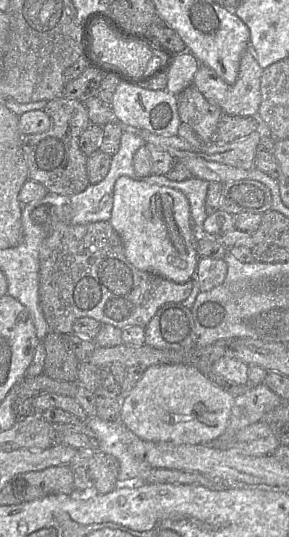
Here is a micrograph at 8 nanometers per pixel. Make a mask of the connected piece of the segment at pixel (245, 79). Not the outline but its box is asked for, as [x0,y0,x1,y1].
[192,50,263,117]

